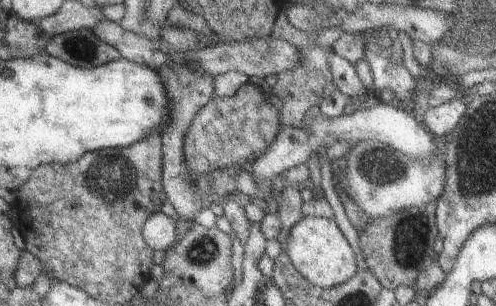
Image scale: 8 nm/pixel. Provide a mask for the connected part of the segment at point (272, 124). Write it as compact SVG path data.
M248 81L232 96L214 95L194 115L184 135L184 163L196 182L199 174L211 174L220 168L242 165L262 155L276 139L280 127L278 110L268 103L264 93Z

